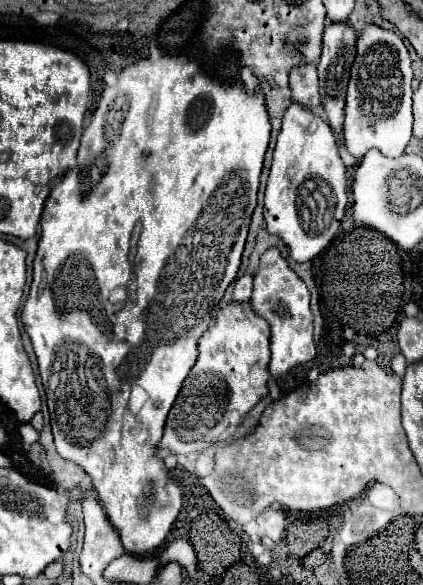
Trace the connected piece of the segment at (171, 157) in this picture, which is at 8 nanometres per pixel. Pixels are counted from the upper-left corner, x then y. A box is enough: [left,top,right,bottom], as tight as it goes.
[20,53,270,555]

